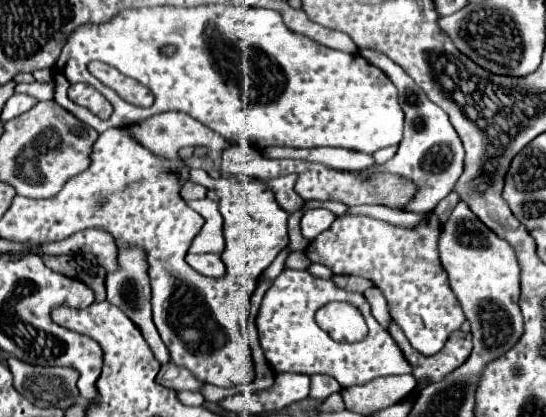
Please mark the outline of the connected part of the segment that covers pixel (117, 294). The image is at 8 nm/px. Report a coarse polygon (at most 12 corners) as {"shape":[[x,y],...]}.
{"shape":[[118,247],[108,301],[142,331],[161,364],[170,353],[150,311],[142,247]]}

